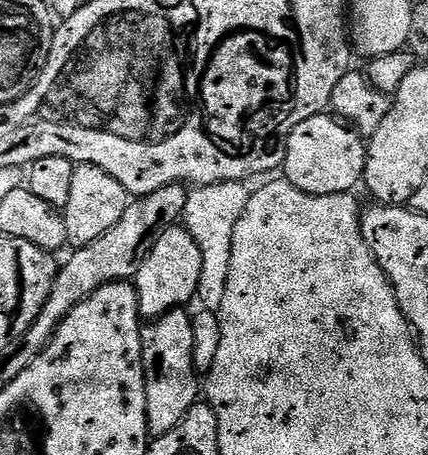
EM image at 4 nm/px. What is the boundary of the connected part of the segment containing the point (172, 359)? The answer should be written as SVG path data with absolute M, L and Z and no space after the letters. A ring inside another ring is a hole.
M185 309L169 310L164 316L147 321L142 327L142 367L146 373L146 419L154 438L164 436L188 416L200 398L200 375L192 360L192 317Z

